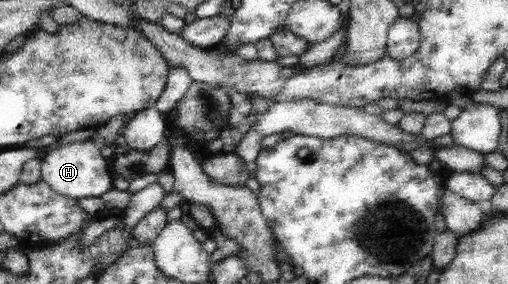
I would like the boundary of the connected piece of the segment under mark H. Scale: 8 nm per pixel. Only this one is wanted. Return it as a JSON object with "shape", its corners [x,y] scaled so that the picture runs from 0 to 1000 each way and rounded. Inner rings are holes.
{"shape":[[[175,489],[136,500],[130,511],[120,511],[112,525],[98,525],[98,532],[87,546],[85,560],[81,560],[81,634],[96,648],[112,680],[128,694],[148,704],[163,701],[163,694],[171,694],[173,701],[179,694],[199,697],[199,687],[205,687],[209,673],[222,662],[220,644],[224,623],[217,599],[215,563],[197,560],[195,521],[197,514],[193,507],[187,507],[181,489]]]}

